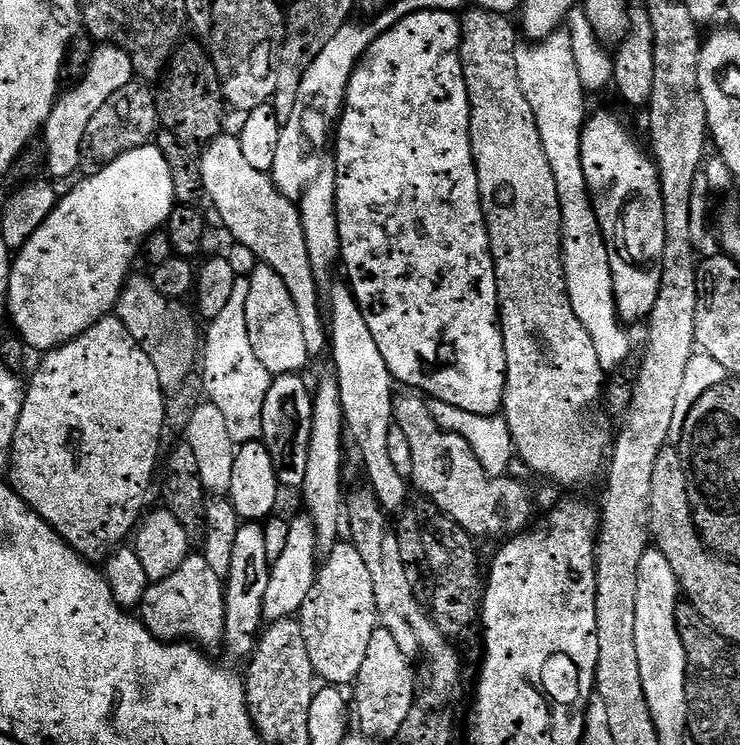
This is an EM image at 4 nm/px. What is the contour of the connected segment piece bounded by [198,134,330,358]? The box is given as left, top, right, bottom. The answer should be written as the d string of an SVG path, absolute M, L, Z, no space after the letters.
M221 134L218 139L211 140L208 147L203 149L198 163L204 183L204 195L209 201L212 199L212 204L216 207L225 230L233 236L231 239L237 244L246 246L247 250L252 250L259 263L270 266L278 274L278 278L286 282L286 290L290 290L290 298L294 298L294 306L298 306L298 318L302 321L302 334L306 338L306 350L309 357L316 358L323 352L325 355L330 338L326 333L325 319L323 322L320 318L321 285L310 266L310 250L306 250L306 234L302 230L299 207L279 192L269 173L254 170L254 166L246 162L246 158L242 155L239 136Z

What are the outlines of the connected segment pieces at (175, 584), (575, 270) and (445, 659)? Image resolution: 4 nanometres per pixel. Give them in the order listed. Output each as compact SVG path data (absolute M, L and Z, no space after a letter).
M189 554L178 570L170 574L169 577L162 578L161 581L156 583L149 583L144 597L140 599L138 616L139 619L144 621L144 625L147 626L150 634L156 640L191 642L201 649L212 650L208 648L221 647L224 644L224 627L226 626L225 595L225 581L210 570L210 565L206 562L203 554Z
M559 30L550 34L548 38L536 43L529 43L526 47L517 47L516 49L516 69L518 70L518 82L522 86L522 94L526 98L526 102L530 102L530 110L534 110L534 118L538 126L538 134L542 138L542 146L546 150L546 158L550 162L550 170L554 174L554 182L558 192L558 202L560 203L560 213L562 214L562 255L564 257L564 277L566 278L566 286L570 294L570 302L574 306L574 314L578 318L578 322L582 322L582 326L586 330L586 334L590 334L590 342L594 342L594 350L598 353L598 362L604 367L605 373L612 374L612 371L627 358L632 352L632 340L623 332L620 315L616 312L616 299L612 293L612 275L610 274L610 262L608 261L608 248L604 245L604 236L600 233L600 224L596 220L596 211L592 209L592 199L588 196L588 187L586 186L586 178L582 174L582 130L586 119L586 111L584 112L584 97L586 91L579 78L578 67L574 62L574 49L571 45L571 34L568 30Z
M371 490L347 493L346 532L352 535L349 536L350 543L356 547L358 554L362 554L362 562L366 562L366 570L370 573L370 582L374 582L374 602L379 623L394 634L398 650L402 650L402 654L406 654L414 665L419 703L428 710L444 710L460 684L460 656L451 648L449 637L438 630L429 609L410 587L393 521Z

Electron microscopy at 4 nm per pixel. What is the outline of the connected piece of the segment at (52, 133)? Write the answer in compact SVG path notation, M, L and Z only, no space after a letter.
M112 44L97 47L92 53L92 61L79 84L69 87L57 99L52 113L42 129L44 136L44 160L48 163L49 172L56 178L66 178L80 168L82 154L82 138L86 134L86 126L90 126L90 118L98 114L98 110L110 94L122 90L122 86L133 83L132 63L121 48Z

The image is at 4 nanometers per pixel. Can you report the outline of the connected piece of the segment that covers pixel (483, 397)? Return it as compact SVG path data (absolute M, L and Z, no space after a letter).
M451 12L410 13L390 29L381 31L372 45L357 62L345 94L343 112L334 129L334 150L336 146L336 217L340 239L340 260L342 268L348 271L346 283L356 296L378 342L378 351L386 358L393 381L405 384L405 389L415 390L425 397L458 406L458 410L470 410L470 414L497 415L504 407L506 386L506 354L500 333L500 303L496 285L496 267L492 261L492 247L488 241L488 227L480 205L478 174L472 157L470 142L470 102L460 61L460 22Z

